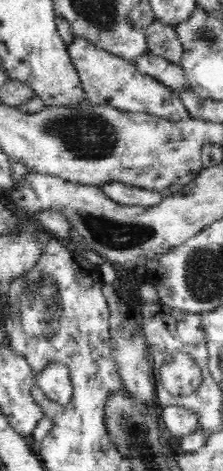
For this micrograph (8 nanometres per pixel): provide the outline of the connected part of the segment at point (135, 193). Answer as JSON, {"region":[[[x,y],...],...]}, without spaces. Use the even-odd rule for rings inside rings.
{"region":[[[120,181],[105,182],[100,186],[108,199],[123,206],[157,206],[166,197],[156,190],[145,190],[142,187],[127,185]]]}

